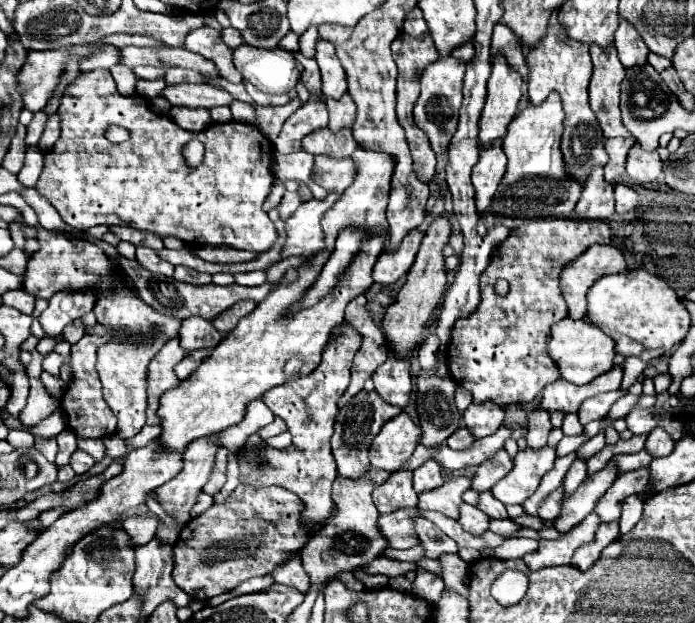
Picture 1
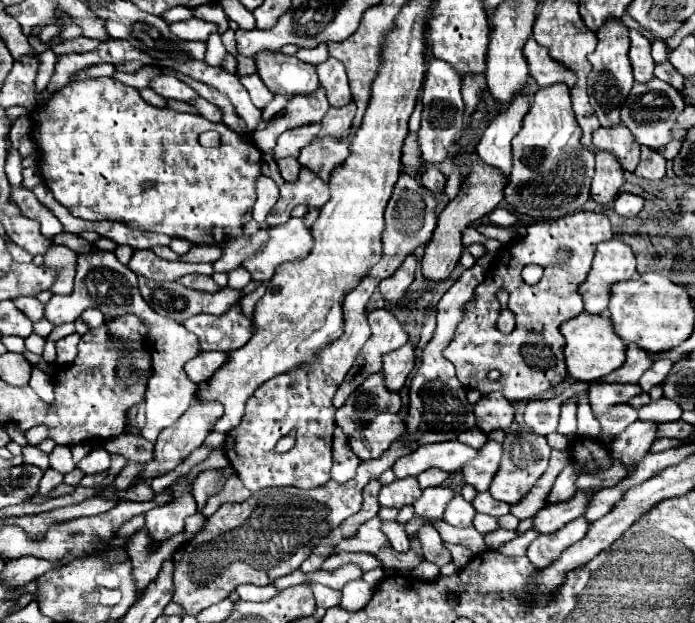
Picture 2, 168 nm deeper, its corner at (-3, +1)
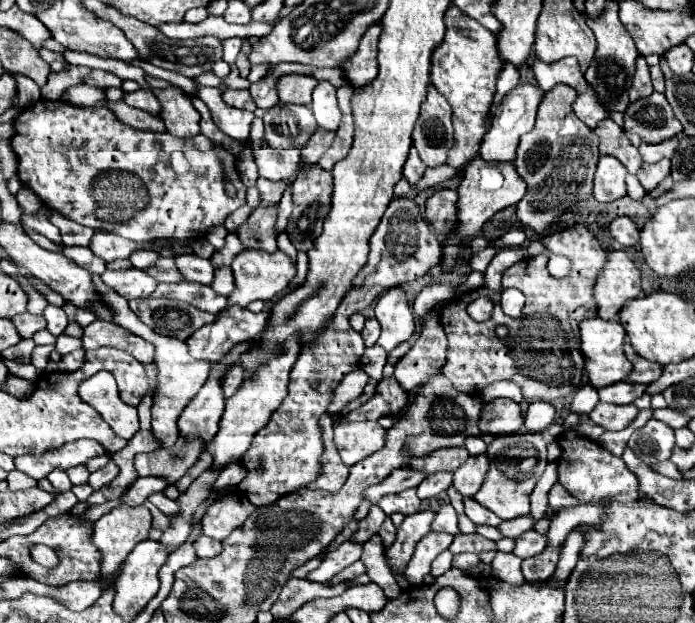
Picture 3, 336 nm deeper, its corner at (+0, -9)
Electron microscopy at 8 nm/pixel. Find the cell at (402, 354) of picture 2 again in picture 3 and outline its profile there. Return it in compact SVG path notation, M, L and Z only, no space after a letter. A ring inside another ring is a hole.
M437 314L423 320L423 330L411 350L395 364L393 376L403 390L411 392L425 384L445 364L447 338Z

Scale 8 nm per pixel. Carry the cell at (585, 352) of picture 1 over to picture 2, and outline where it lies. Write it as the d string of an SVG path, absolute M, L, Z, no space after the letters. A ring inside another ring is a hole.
M582 312L576 318L564 322L562 332L566 338L564 354L566 354L568 374L580 382L596 382L626 362L626 344L614 332L612 320L608 318L608 314Z

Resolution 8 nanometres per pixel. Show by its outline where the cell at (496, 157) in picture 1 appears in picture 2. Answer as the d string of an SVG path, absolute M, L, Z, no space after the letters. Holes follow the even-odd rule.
M516 94L506 108L492 118L488 128L484 130L476 154L490 166L498 168L504 174L510 174L512 170L512 138L520 132L522 128L522 118L530 110L528 98L524 94Z

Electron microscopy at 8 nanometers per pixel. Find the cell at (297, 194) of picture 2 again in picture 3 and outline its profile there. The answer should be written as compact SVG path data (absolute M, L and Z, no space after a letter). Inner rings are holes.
M279 204L257 208L251 212L249 220L237 230L245 248L259 248L265 252L277 250L277 230L275 230L277 210Z

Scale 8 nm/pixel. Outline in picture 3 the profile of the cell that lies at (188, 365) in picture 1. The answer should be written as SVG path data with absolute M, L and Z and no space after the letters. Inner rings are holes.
M235 364L235 366L231 366L227 370L227 374L221 378L221 388L225 392L225 398L235 394L235 390L241 386L243 378L245 378L245 374L243 374L243 368L239 364Z

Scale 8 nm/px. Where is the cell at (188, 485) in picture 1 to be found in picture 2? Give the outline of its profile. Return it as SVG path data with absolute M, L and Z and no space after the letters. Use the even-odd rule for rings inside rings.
M176 486L174 488L176 500L162 508L154 508L146 514L146 530L148 538L152 540L152 548L158 548L160 542L180 534L184 530L184 520L196 514L196 502L188 488Z

